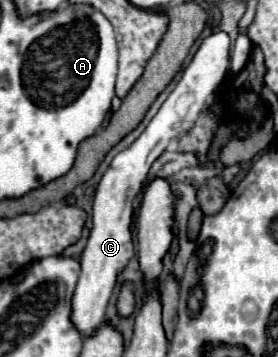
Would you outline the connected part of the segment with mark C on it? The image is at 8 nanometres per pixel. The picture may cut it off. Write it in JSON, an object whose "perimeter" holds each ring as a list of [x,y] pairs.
{"perimeter":[[[217,32],[201,42],[191,64],[183,70],[175,90],[167,96],[167,100],[153,116],[145,132],[131,146],[119,152],[113,158],[107,172],[103,174],[95,192],[91,236],[81,254],[81,276],[77,280],[77,288],[71,298],[71,322],[81,336],[91,336],[103,324],[117,274],[135,256],[129,224],[131,224],[135,196],[139,194],[151,164],[167,150],[167,146],[175,138],[179,138],[181,132],[189,132],[193,128],[201,108],[207,104],[207,100],[213,96],[217,86],[229,72],[229,44],[231,42],[225,32]]]}

